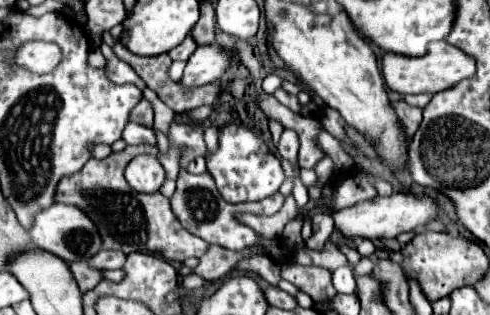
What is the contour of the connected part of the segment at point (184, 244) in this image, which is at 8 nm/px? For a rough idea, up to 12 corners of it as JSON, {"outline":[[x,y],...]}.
{"outline":[[127,146],[61,178],[55,202],[97,226],[103,248],[183,262],[207,242],[179,224],[163,194],[123,176]]}

